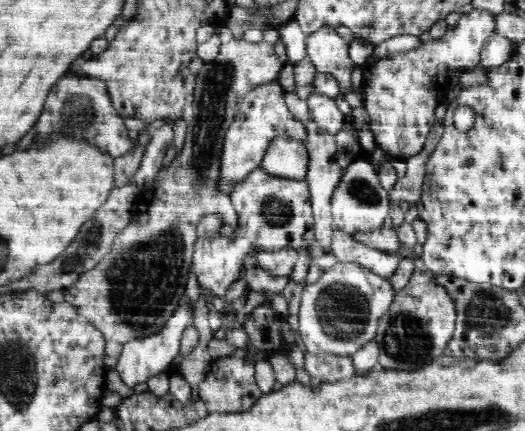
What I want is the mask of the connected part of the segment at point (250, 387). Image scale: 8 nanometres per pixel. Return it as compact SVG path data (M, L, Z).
M232 355L218 358L212 362L205 378L199 382L198 398L203 400L209 414L232 415L249 412L262 395L255 383L254 374L254 364L249 364L245 358L237 358Z

